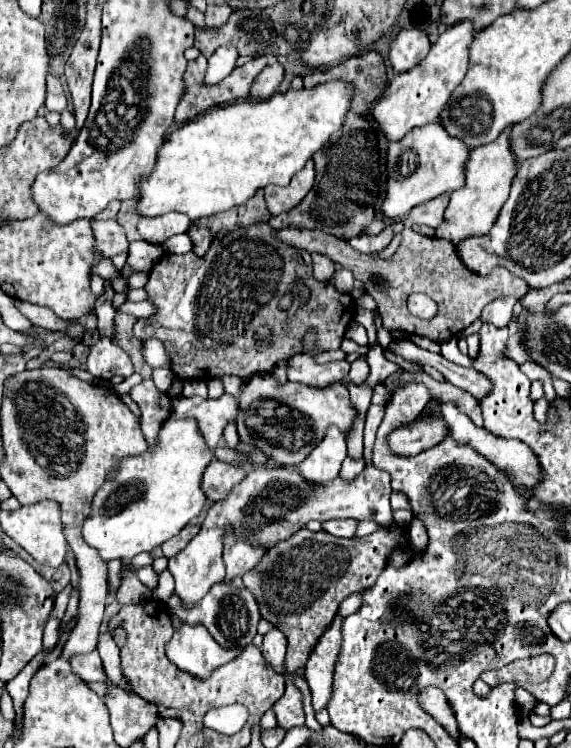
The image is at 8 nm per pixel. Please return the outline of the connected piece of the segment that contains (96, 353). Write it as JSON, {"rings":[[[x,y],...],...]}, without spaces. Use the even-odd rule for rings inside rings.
{"rings":[[[102,337],[95,345],[90,347],[87,370],[95,378],[109,380],[111,374],[131,376],[133,374],[133,362],[123,348],[115,346],[109,338]]]}

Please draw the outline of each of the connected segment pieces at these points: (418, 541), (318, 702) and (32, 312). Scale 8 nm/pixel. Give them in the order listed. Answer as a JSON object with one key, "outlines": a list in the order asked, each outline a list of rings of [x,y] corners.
{"outlines":[[[[413,518],[411,526],[409,526],[409,540],[411,540],[411,548],[421,552],[423,546],[427,544],[427,532],[425,532],[425,526],[423,522],[419,522],[417,518]]],[[[337,614],[337,618],[327,628],[325,636],[317,642],[311,660],[307,662],[307,682],[311,686],[313,712],[321,712],[325,708],[323,700],[329,702],[333,694],[333,674],[343,642],[341,626],[343,626],[343,616]]],[[[27,302],[19,307],[19,311],[35,326],[54,331],[64,331],[75,320],[66,321],[59,318],[50,308]]]]}

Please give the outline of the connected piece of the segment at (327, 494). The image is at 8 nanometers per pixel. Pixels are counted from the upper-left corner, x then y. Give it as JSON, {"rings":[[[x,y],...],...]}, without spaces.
{"rings":[[[287,466],[251,470],[243,484],[209,508],[207,518],[201,524],[201,532],[187,544],[187,548],[169,558],[169,572],[175,578],[175,594],[181,598],[183,606],[191,608],[207,594],[211,586],[224,580],[222,550],[227,528],[231,528],[237,538],[247,540],[251,546],[271,550],[275,544],[301,530],[309,520],[323,522],[331,518],[355,518],[391,526],[395,524],[395,518],[389,506],[389,496],[391,476],[375,466],[365,466],[365,470],[351,484],[337,478],[331,482],[331,486],[311,486],[309,482],[303,482],[295,468]]]}

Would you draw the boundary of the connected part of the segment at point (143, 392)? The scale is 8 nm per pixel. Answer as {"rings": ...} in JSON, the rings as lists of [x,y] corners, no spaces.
{"rings":[[[145,380],[143,384],[131,390],[131,398],[139,404],[141,410],[141,430],[149,448],[157,446],[157,436],[165,420],[171,416],[171,398],[161,392],[153,380]]]}

